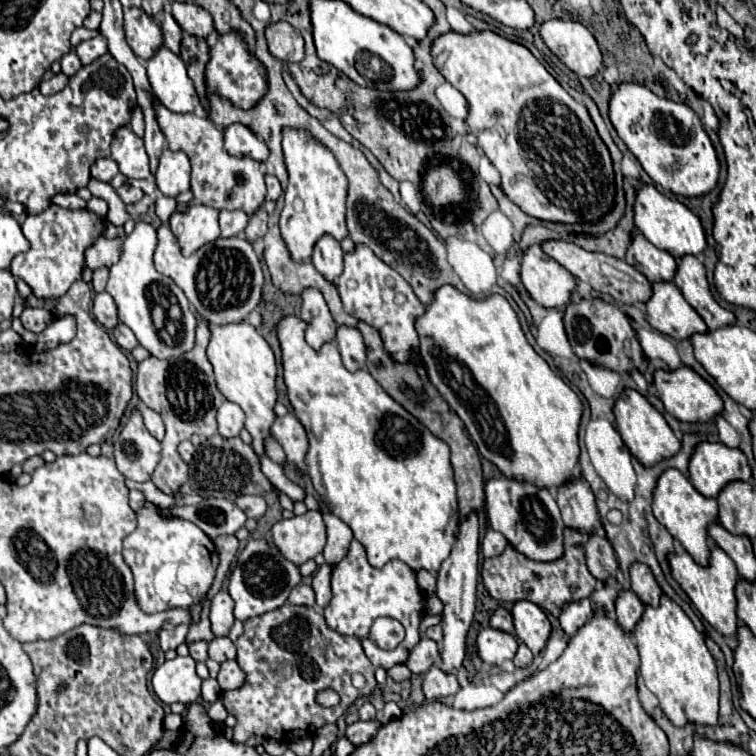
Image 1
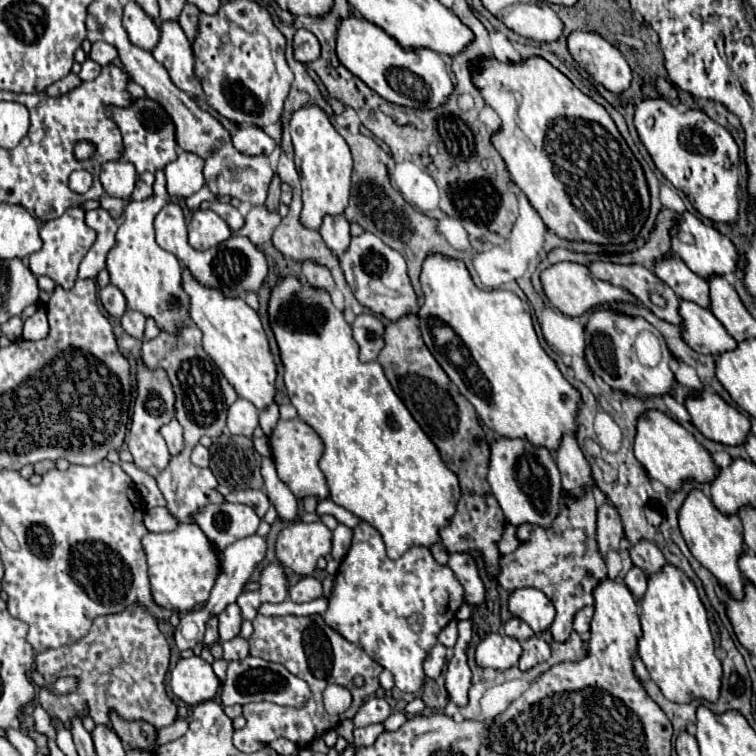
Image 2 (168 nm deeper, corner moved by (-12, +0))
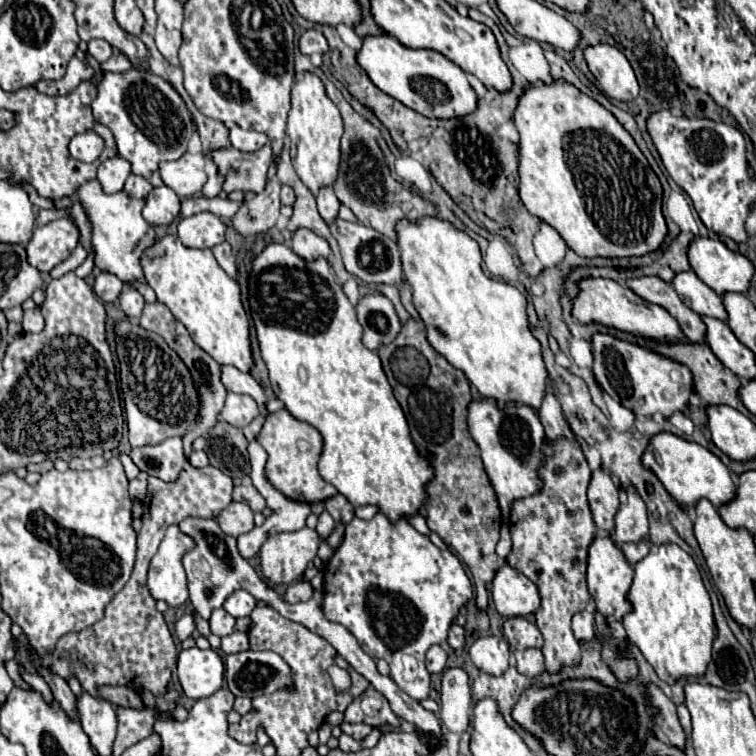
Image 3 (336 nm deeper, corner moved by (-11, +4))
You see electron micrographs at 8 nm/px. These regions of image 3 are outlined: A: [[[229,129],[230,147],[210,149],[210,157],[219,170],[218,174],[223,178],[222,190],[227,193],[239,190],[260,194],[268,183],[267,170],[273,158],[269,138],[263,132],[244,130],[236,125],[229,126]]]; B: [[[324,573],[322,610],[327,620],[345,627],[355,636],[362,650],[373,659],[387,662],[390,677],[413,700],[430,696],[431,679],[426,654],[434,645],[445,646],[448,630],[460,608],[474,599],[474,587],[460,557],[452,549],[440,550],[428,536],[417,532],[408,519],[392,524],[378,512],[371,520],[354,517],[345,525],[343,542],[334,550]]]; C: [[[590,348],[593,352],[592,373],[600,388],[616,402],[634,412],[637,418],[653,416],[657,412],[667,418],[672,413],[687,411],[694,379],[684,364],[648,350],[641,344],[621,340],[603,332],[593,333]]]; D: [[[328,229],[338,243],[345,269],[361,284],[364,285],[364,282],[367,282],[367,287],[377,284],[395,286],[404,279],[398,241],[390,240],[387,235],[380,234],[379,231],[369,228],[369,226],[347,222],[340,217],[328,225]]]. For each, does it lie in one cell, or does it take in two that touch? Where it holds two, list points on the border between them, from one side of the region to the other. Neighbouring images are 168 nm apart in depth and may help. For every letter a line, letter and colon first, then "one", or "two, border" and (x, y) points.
A: two, border (268, 143), (250, 152), (243, 152), (230, 147)
B: one
C: one
D: one

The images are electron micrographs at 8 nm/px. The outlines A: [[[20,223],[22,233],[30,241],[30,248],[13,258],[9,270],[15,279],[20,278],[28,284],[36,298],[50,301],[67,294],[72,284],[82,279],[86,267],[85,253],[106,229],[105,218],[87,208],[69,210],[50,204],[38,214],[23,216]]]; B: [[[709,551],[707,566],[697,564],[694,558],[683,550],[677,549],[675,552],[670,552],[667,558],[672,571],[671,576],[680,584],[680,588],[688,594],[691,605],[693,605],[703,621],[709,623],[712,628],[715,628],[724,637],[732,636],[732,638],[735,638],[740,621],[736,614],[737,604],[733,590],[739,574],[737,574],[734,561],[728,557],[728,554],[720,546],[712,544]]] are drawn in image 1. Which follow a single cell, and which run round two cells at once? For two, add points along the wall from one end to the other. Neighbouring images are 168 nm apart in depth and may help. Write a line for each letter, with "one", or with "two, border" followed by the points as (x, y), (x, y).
A: one
B: one

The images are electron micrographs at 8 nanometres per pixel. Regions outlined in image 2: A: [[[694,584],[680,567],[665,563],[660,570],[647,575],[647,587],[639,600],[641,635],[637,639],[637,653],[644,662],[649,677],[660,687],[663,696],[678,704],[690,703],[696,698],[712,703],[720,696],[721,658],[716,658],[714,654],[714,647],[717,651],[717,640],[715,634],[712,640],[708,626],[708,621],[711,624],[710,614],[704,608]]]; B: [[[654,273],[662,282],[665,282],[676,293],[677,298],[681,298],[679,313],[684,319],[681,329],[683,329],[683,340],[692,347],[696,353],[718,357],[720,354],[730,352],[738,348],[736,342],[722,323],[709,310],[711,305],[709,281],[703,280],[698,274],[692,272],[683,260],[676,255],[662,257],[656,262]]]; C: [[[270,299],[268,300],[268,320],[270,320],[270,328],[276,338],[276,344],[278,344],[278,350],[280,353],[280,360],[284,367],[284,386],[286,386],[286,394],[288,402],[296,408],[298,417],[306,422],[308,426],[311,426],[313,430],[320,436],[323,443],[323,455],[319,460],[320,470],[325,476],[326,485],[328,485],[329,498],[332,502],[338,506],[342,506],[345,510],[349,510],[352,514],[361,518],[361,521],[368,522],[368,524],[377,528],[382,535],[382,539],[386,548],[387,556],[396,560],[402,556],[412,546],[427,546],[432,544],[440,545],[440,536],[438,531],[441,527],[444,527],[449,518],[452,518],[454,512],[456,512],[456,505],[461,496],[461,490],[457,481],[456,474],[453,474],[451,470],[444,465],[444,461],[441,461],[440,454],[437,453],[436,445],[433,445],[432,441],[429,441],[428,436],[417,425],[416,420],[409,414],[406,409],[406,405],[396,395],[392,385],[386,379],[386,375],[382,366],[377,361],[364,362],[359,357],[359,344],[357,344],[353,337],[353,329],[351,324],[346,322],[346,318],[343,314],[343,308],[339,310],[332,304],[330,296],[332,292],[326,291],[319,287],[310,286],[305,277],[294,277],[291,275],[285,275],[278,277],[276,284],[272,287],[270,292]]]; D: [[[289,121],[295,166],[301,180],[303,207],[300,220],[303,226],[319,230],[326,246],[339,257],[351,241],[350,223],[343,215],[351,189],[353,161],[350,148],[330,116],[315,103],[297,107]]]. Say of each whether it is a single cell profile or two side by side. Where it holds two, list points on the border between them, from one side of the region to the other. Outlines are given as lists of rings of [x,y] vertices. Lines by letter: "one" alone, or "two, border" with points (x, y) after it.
A: one
B: two, border (681, 300), (694, 301), (708, 309)
C: one
D: two, border (342, 214), (326, 214), (321, 220), (319, 229)

